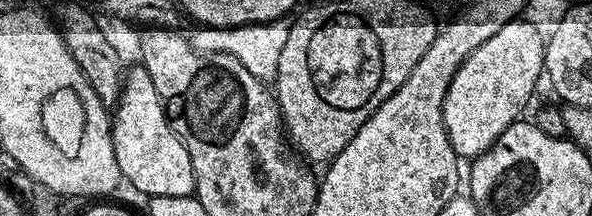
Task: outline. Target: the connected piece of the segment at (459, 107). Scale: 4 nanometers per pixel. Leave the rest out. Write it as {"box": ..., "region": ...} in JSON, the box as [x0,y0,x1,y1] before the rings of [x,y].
{"box":[442,18,544,158],"region":[[[525,18],[512,19],[503,28],[496,30],[488,42],[472,50],[467,60],[456,70],[442,103],[442,124],[457,156],[473,158],[484,154],[493,146],[496,138],[508,130],[508,126],[519,123],[521,116],[518,115],[525,110],[538,79],[544,76],[544,36],[541,34]]]}

